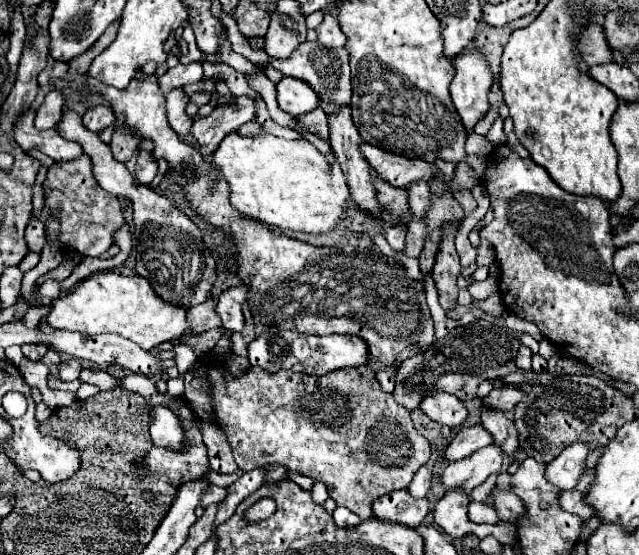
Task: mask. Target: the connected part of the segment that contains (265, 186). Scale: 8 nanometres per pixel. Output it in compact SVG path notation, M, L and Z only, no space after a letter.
M229 133L213 153L213 163L219 167L223 177L231 187L231 203L247 217L253 217L261 223L299 233L329 233L347 217L347 203L351 203L351 191L345 183L345 175L337 161L327 161L325 153L321 153L307 139L279 139L275 135L263 137L239 137L237 133Z

